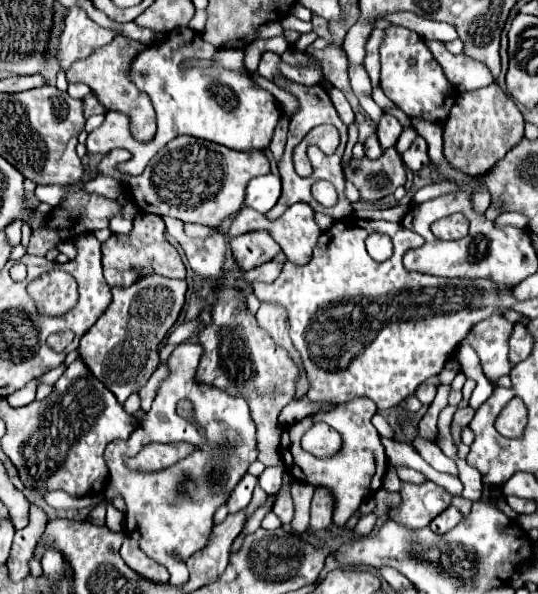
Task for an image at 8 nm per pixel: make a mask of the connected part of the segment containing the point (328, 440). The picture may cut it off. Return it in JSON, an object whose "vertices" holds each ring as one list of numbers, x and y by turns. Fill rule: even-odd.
{"vertices":[[317,423,317,425,313,425,313,427,305,433,305,437,303,437,303,441,301,441,303,449,309,451,309,453,313,453,313,455,319,457,319,459,329,459,329,457,333,457,337,451,341,451,341,443,343,443,341,435,339,435,337,431,333,431,327,423]]}

